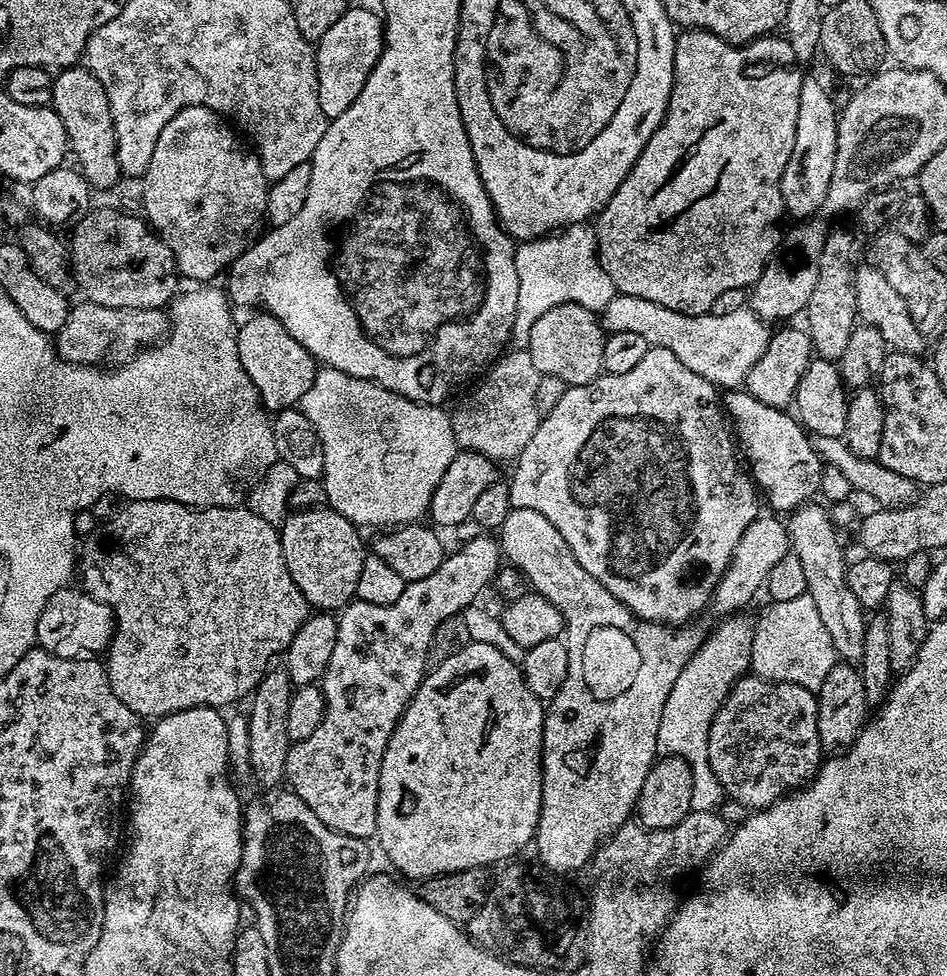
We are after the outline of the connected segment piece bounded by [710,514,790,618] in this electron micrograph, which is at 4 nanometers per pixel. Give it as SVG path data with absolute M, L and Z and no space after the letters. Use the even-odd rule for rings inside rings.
M757 515L756 520L750 522L750 526L746 526L746 530L734 550L732 560L718 582L716 593L712 595L710 608L711 611L717 612L717 617L727 618L744 610L740 608L746 607L755 598L756 591L759 588L761 591L767 585L768 575L770 570L774 570L774 565L782 562L782 558L786 558L790 554L785 521L775 515L769 515Z

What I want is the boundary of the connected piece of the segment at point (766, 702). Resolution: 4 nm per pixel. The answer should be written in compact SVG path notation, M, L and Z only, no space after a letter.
M745 674L736 681L736 684L728 691L728 696L722 702L722 706L714 714L714 718L710 722L710 730L708 731L708 761L710 762L710 770L714 770L714 778L718 778L725 797L729 801L732 799L734 803L748 808L744 810L769 808L771 804L778 802L782 797L787 796L789 792L794 792L797 788L804 787L815 776L822 763L816 697L817 693L813 689L803 688L797 684L778 682L777 680L763 680L761 676L755 674Z

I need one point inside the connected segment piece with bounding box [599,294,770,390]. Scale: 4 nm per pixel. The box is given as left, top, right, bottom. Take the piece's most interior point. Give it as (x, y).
(720, 346)

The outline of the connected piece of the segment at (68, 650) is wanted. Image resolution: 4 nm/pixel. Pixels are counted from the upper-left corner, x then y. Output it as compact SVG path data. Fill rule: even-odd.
M72 587L60 588L52 595L50 602L42 606L38 614L38 626L34 629L34 640L39 647L58 658L92 658L103 653L112 643L112 634L116 631L116 617L112 615L110 606L98 602L89 592Z

